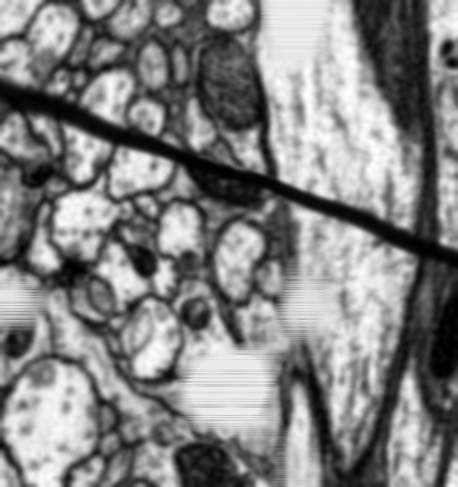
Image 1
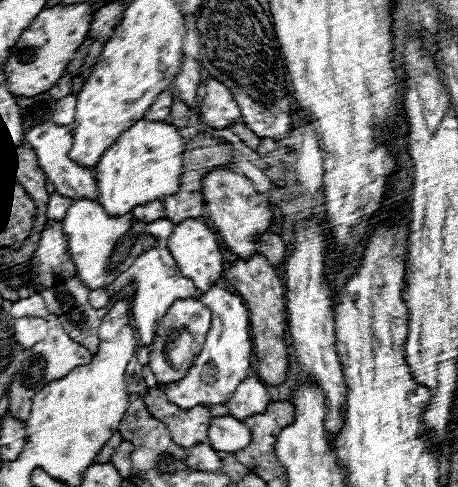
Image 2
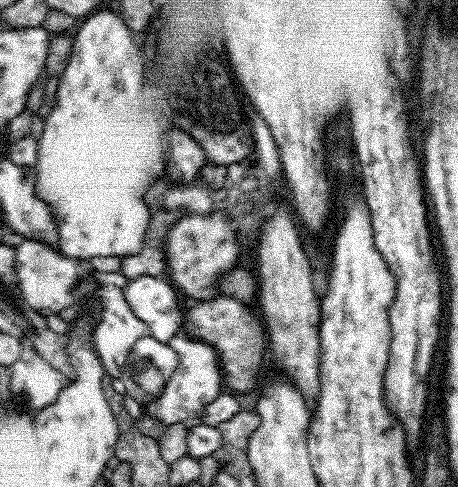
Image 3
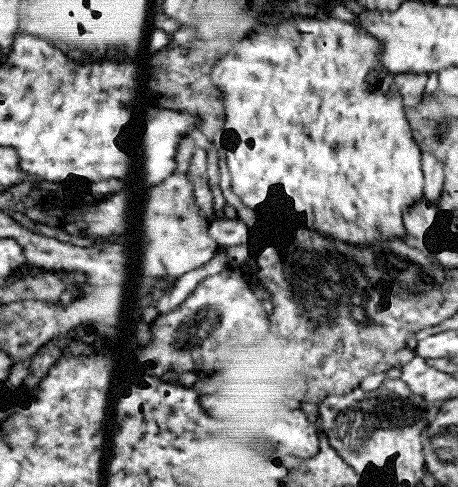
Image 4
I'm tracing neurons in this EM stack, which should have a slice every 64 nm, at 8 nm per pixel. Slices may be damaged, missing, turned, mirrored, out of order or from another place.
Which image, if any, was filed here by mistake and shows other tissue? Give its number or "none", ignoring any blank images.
4

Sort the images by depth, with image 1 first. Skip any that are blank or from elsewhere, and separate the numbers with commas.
1, 2, 3

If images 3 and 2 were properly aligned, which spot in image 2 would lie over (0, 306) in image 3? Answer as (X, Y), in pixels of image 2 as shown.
(45, 288)

